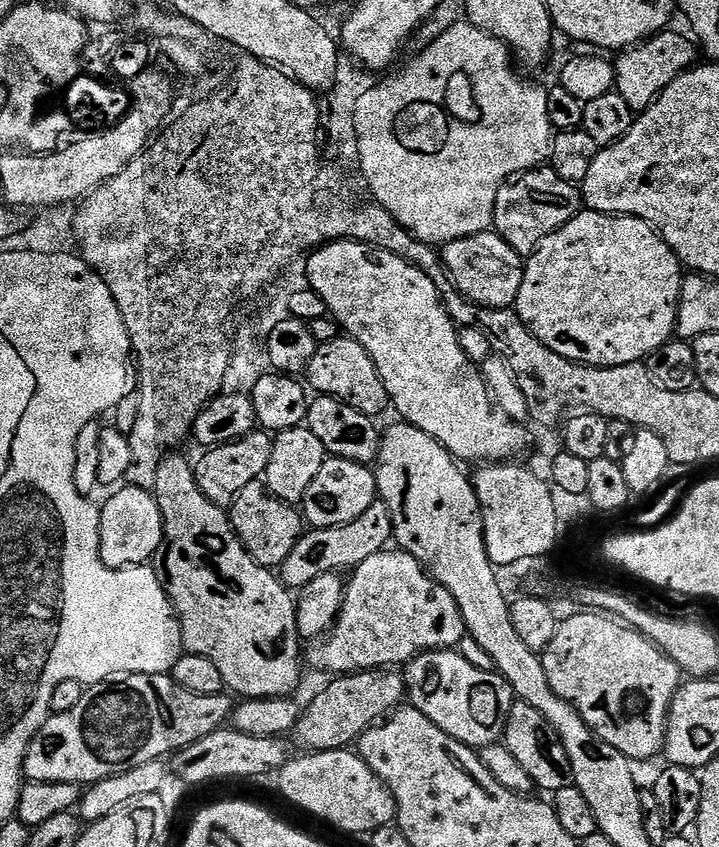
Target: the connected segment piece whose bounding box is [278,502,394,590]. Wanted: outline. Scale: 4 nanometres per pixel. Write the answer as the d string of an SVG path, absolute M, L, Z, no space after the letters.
M377 502L370 506L370 510L366 510L366 514L362 514L362 518L354 518L354 522L305 531L294 550L290 550L290 558L286 558L286 562L279 566L280 582L289 590L302 590L310 582L314 582L314 578L351 573L358 566L362 566L366 558L385 551L393 540L390 510Z

